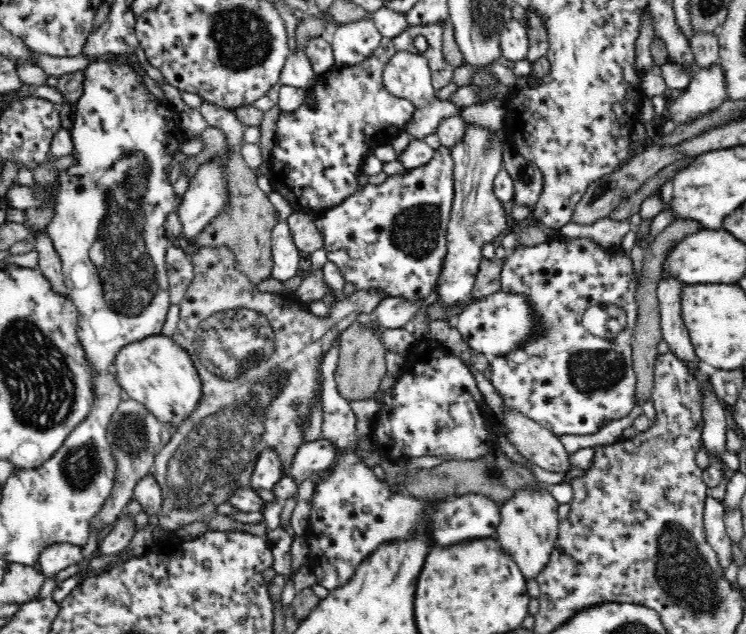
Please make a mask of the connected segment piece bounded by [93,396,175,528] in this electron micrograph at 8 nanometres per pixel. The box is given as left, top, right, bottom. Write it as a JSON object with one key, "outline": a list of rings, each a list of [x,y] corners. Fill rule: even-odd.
{"outline":[[[125,396],[117,406],[114,418],[110,418],[106,440],[116,461],[116,478],[110,496],[94,517],[93,527],[104,528],[114,524],[122,508],[133,499],[133,490],[140,478],[144,478],[154,467],[155,456],[169,443],[175,430],[172,423],[162,423],[144,405]]]}

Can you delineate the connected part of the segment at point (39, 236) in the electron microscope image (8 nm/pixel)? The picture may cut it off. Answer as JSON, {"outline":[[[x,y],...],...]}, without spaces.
{"outline":[[[44,229],[44,233],[40,231],[42,230],[39,230],[33,236],[35,239],[33,245],[38,252],[39,265],[37,269],[39,269],[44,274],[44,277],[52,283],[52,292],[61,294],[61,296],[67,296],[60,257],[50,237],[47,235],[46,229]]]}

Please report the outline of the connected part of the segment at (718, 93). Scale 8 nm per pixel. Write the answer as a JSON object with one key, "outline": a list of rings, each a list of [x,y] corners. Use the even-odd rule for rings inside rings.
{"outline":[[[719,63],[699,68],[684,93],[668,104],[669,119],[676,125],[698,120],[729,100],[727,90]]]}

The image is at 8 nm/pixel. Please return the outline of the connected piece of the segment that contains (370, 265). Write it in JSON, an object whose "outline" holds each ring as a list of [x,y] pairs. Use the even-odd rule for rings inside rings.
{"outline":[[[440,146],[435,149],[434,157],[428,164],[388,176],[379,186],[368,184],[340,205],[320,212],[314,217],[314,222],[324,237],[327,260],[333,262],[340,269],[345,282],[353,284],[358,291],[380,289],[385,296],[401,296],[410,302],[425,299],[437,284],[447,253],[447,224],[452,215],[454,178],[451,150]]]}

